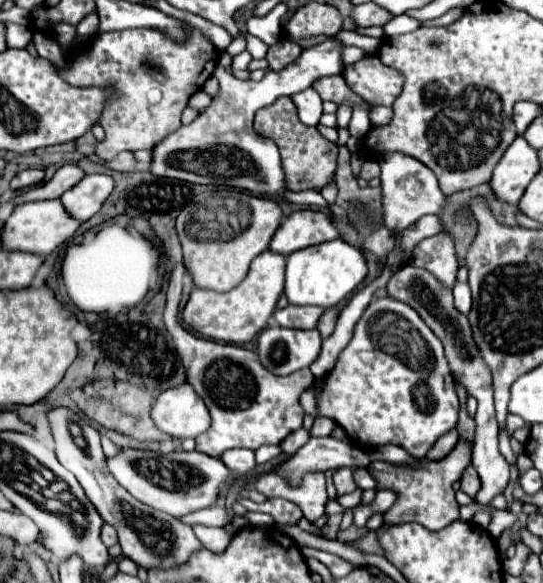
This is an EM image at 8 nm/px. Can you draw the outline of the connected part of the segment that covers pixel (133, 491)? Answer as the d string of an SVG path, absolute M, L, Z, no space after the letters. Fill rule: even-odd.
M120 449L114 457L106 457L106 465L108 465L108 471L110 475L124 487L128 489L128 493L132 497L136 497L138 501L154 507L154 509L160 509L160 511L166 511L166 513L172 513L174 517L182 517L182 515L188 515L192 511L198 511L198 509L204 509L208 505L212 505L218 497L218 491L222 487L222 483L226 481L228 477L228 469L222 461L218 461L216 457L210 457L206 453L200 453L200 451L172 451L172 453L158 453L158 451L140 451L140 449Z

